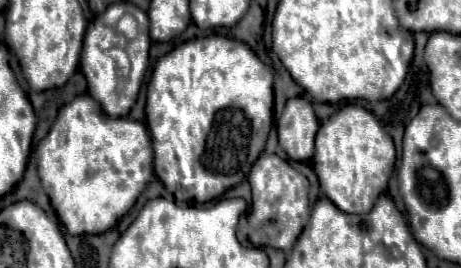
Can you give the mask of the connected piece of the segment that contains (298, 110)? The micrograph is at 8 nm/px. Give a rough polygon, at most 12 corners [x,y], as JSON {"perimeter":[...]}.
{"perimeter":[[291,98],[277,120],[281,148],[307,162],[319,122],[305,98]]}

